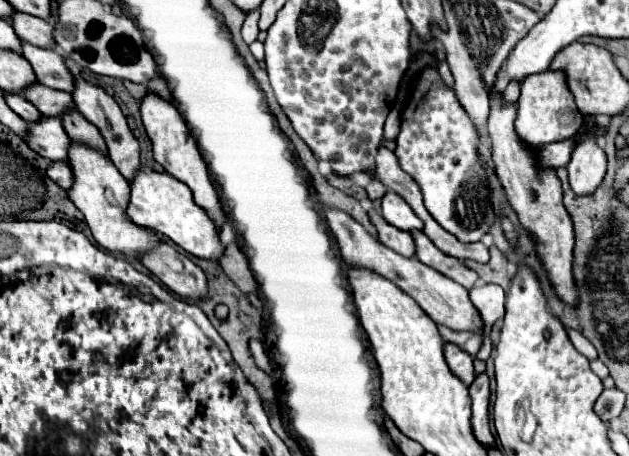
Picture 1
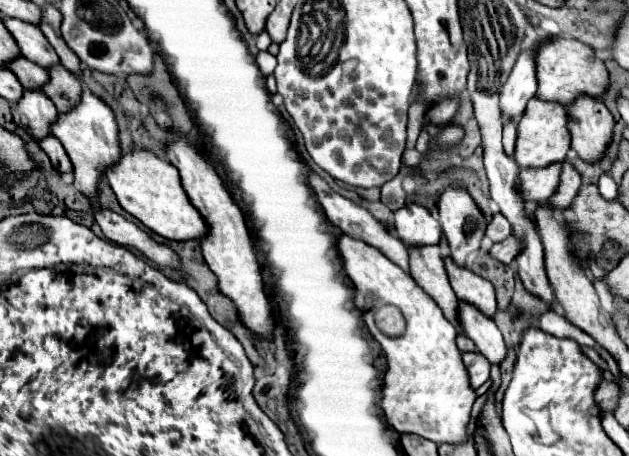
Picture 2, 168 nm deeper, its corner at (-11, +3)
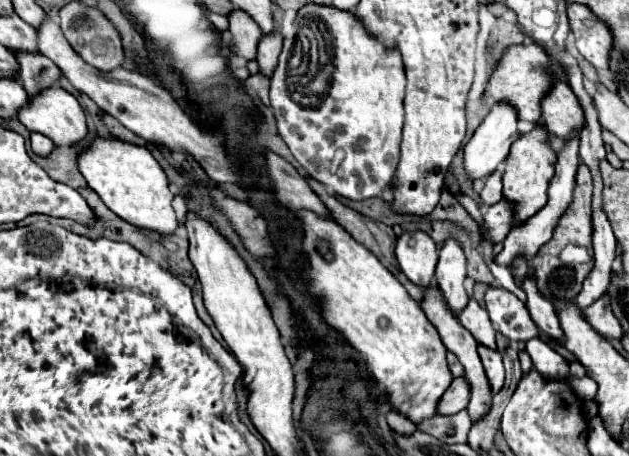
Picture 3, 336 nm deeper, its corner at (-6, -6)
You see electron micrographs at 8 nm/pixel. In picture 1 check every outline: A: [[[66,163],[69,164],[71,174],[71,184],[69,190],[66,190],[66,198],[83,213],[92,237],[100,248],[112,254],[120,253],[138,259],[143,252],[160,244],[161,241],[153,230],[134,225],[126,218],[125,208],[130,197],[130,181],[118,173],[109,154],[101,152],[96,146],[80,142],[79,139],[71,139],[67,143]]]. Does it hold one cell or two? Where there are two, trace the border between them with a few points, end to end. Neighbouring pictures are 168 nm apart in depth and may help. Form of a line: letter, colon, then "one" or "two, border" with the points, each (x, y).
A: one

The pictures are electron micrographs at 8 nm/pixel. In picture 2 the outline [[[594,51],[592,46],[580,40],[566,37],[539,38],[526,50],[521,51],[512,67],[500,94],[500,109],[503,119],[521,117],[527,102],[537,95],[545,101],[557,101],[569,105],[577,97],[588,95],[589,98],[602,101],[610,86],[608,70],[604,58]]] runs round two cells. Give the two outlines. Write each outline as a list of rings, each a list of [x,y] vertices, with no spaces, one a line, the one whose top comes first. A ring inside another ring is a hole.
[[[562,36],[552,38],[536,54],[537,97],[566,105],[574,103],[581,95],[602,101],[610,86],[610,78],[604,58],[596,56],[600,56],[599,53],[580,40]]]
[[[551,37],[539,38],[518,55],[500,94],[500,109],[503,119],[519,119],[527,102],[537,95],[536,54],[545,43],[551,40]]]

